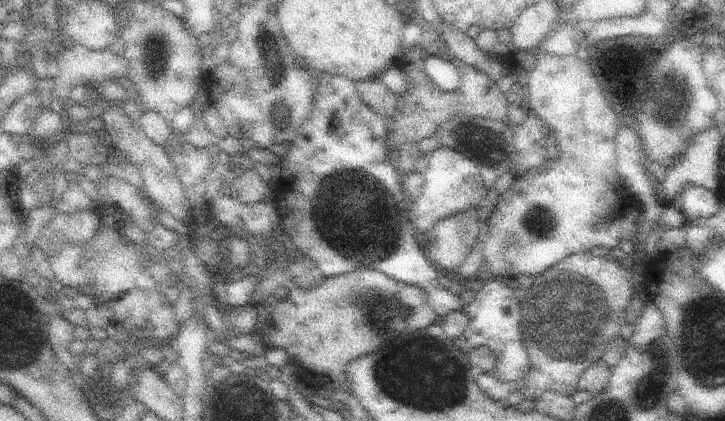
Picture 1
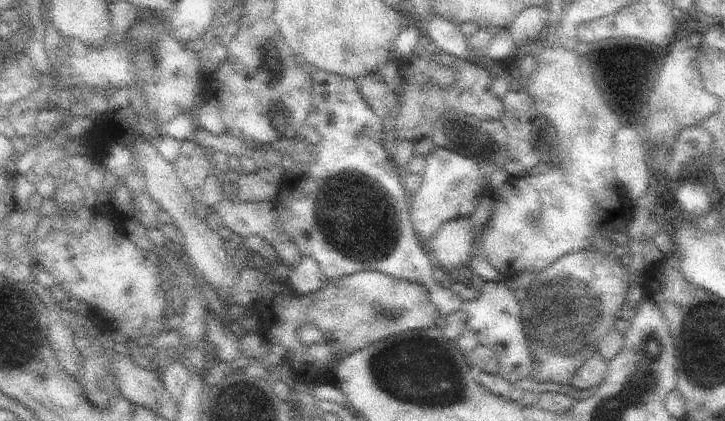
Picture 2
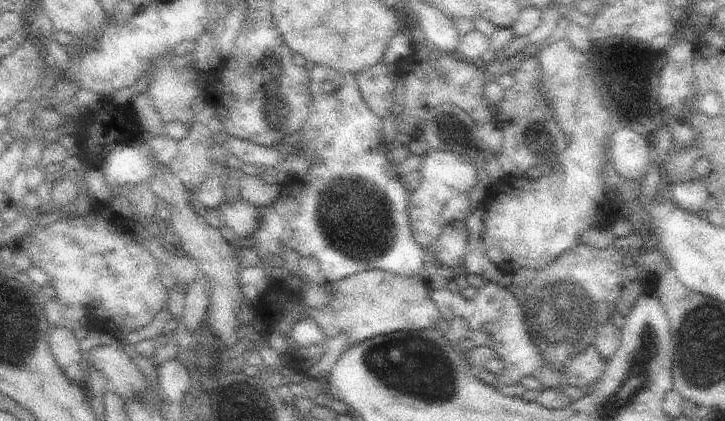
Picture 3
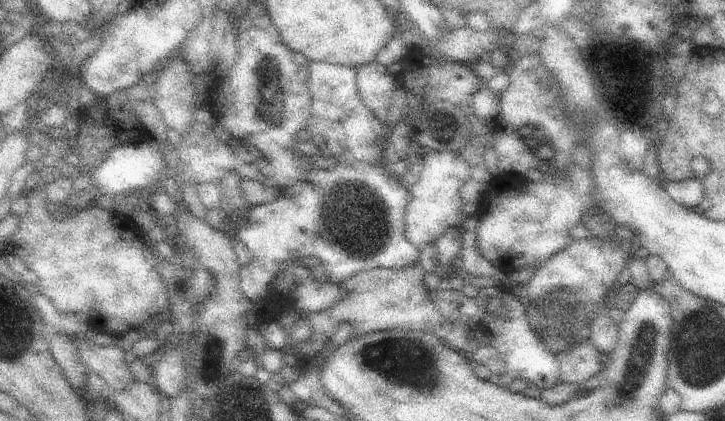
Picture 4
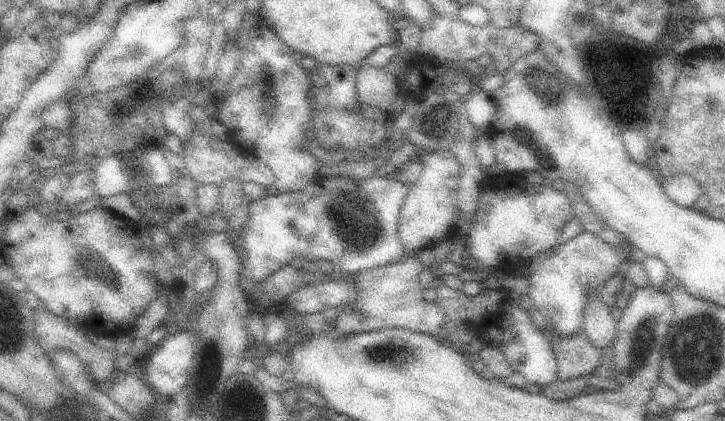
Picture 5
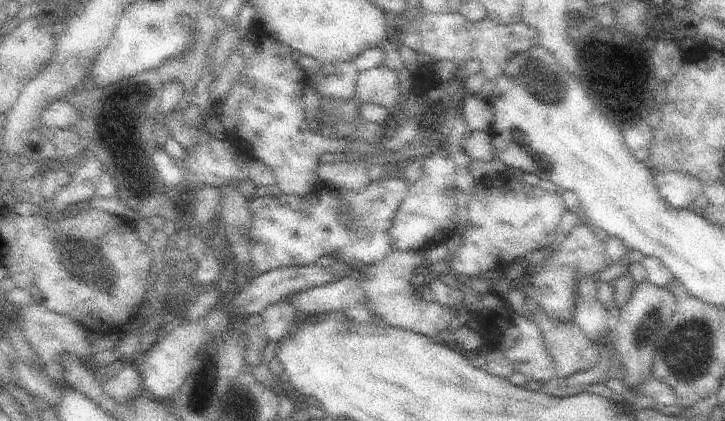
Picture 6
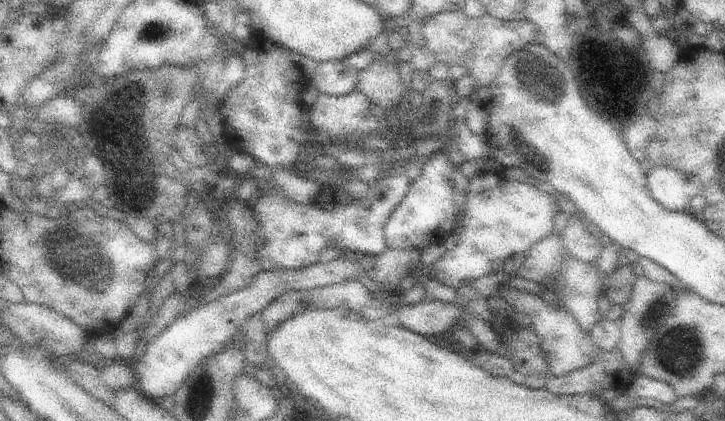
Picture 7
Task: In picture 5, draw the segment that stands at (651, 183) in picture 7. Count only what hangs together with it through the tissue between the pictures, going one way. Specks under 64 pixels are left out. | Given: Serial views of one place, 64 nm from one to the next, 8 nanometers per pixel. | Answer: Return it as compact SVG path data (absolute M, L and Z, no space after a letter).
M675 174L675 176L663 178L659 180L659 184L663 186L663 192L667 194L667 198L683 208L693 208L695 200L705 194L705 188L693 176L687 176L687 174L681 174L681 176Z

